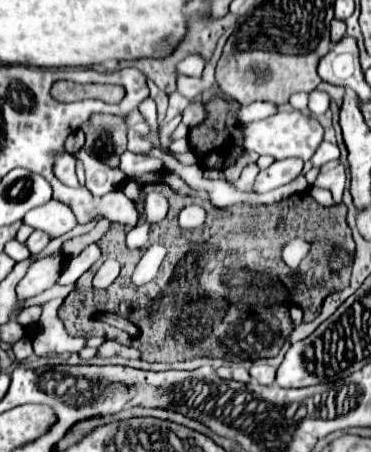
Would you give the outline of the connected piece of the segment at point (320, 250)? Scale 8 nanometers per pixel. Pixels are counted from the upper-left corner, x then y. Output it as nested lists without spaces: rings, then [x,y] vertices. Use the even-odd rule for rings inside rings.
[[[299,192],[271,206],[237,204],[221,210],[205,204],[203,208],[207,210],[207,220],[195,230],[179,228],[173,218],[153,228],[155,238],[167,246],[169,254],[157,278],[145,286],[131,282],[137,262],[133,262],[133,250],[125,246],[127,228],[113,224],[97,242],[101,258],[77,280],[75,294],[69,294],[58,309],[58,317],[68,334],[115,338],[121,344],[135,346],[141,352],[141,360],[147,362],[175,362],[197,356],[227,358],[229,362],[271,358],[279,354],[291,332],[289,306],[299,306],[303,312],[309,312],[309,320],[313,320],[329,294],[349,286],[351,270],[345,270],[341,276],[331,276],[327,268],[327,250],[331,244],[337,242],[343,248],[355,250],[351,230],[345,222],[345,204],[325,208],[319,206],[309,192]],[[291,230],[295,230],[299,238],[309,234],[315,252],[313,258],[305,258],[301,264],[305,272],[305,284],[301,284],[301,288],[291,282],[289,266],[281,258],[283,246],[291,240]],[[177,254],[181,254],[179,260],[175,260]],[[107,258],[121,262],[121,274],[107,290],[93,290],[91,278]],[[105,312],[131,320],[139,328],[139,334],[131,338],[127,332],[95,322],[97,316]]]

